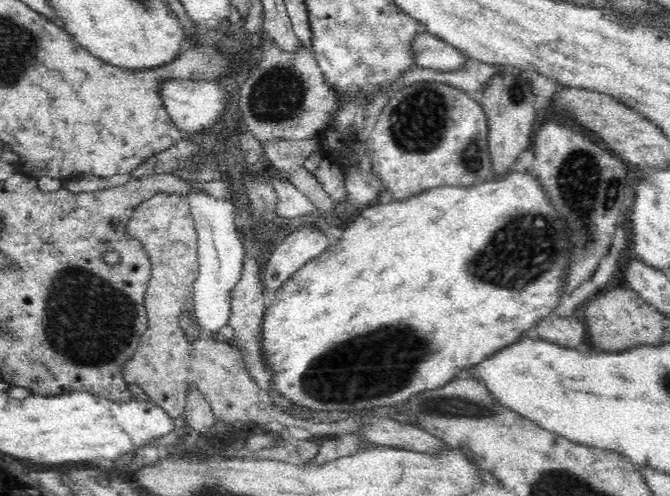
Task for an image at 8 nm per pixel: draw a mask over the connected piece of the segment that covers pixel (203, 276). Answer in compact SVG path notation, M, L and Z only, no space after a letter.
M190 183L191 194L188 196L191 216L195 220L198 237L199 272L192 287L193 316L201 330L216 333L228 326L231 311L231 292L240 280L245 251L241 240L241 231L234 225L235 207L230 201L216 199L206 195Z

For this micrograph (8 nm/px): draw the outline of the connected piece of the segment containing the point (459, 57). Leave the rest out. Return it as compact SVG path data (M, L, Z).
M423 29L412 41L412 53L418 67L442 72L458 70L468 60L454 46Z

